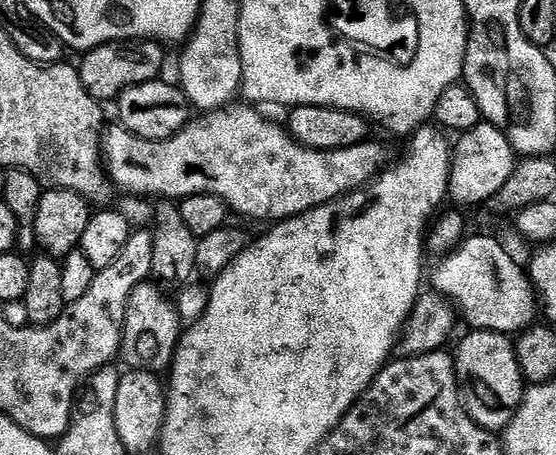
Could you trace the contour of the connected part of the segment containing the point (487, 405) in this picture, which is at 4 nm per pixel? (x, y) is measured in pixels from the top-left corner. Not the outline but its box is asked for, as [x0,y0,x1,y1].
[454,329,526,432]

